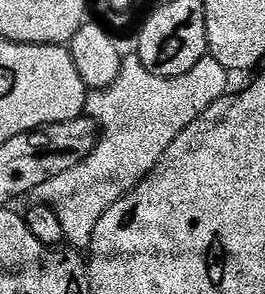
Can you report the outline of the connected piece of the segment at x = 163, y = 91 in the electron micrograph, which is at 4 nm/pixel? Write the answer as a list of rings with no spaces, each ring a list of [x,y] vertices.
[[[129,55],[121,62],[121,70],[106,89],[94,89],[87,97],[87,113],[97,122],[99,136],[97,146],[83,159],[83,163],[75,163],[75,167],[67,167],[63,175],[55,175],[55,179],[47,179],[47,183],[39,183],[31,194],[32,200],[38,205],[51,207],[59,218],[59,224],[63,227],[65,241],[78,251],[88,250],[91,239],[95,235],[95,223],[103,219],[103,215],[123,195],[130,193],[135,186],[159,163],[159,159],[165,157],[167,147],[175,143],[175,139],[181,135],[184,129],[194,128],[199,119],[207,111],[207,107],[218,104],[221,98],[230,92],[230,70],[222,67],[216,59],[206,55],[187,71],[178,77],[160,77],[147,67],[136,55]]]

